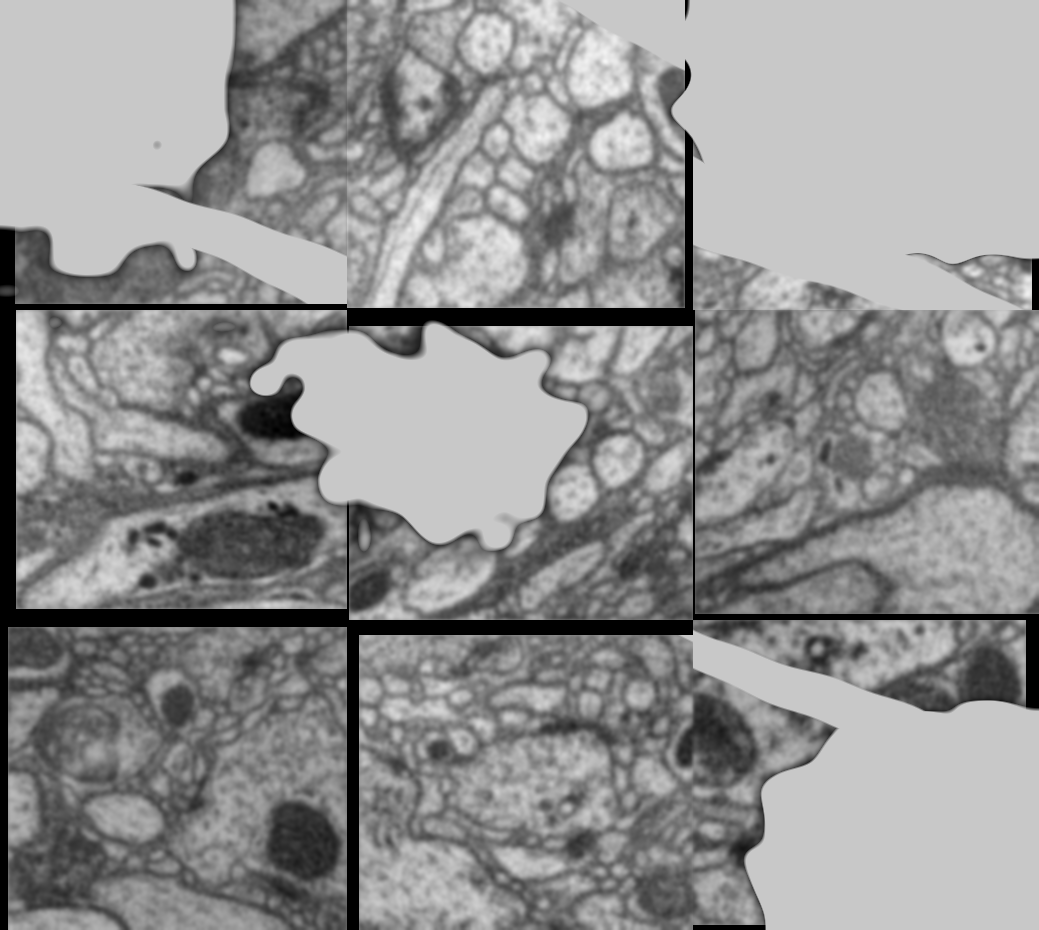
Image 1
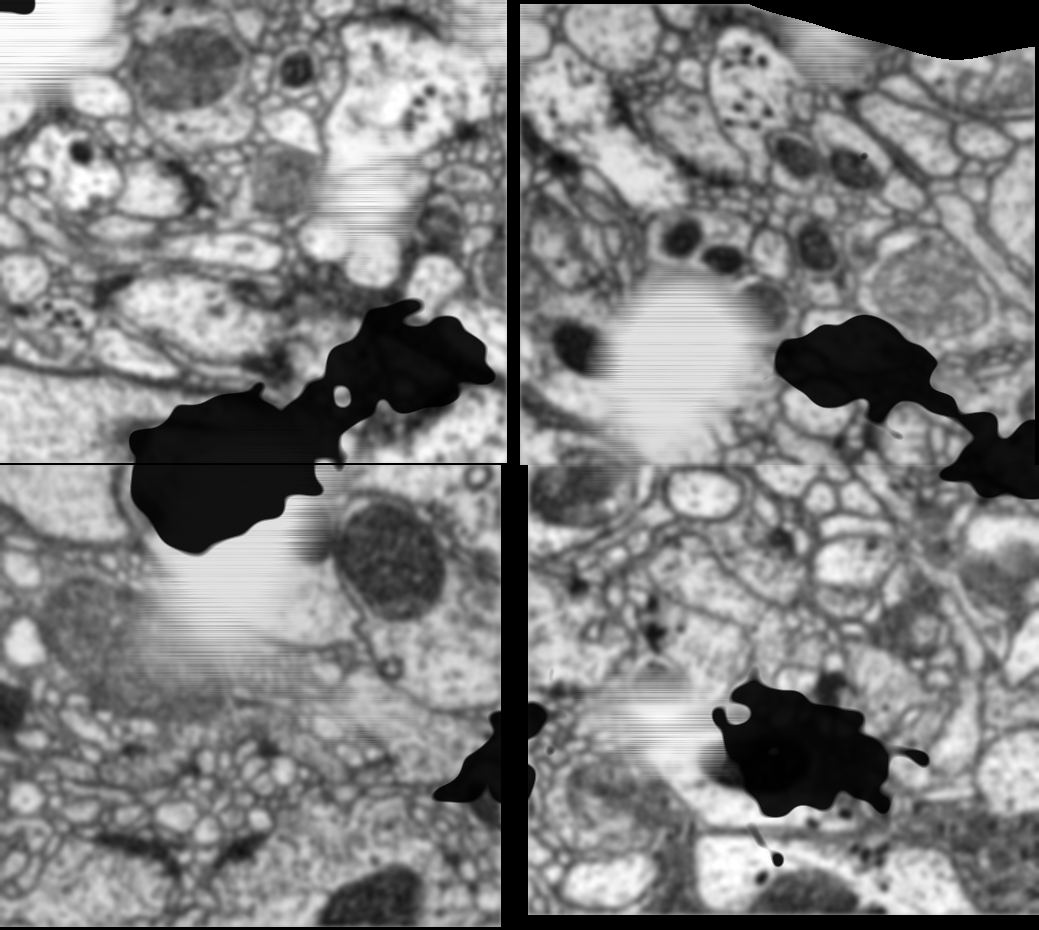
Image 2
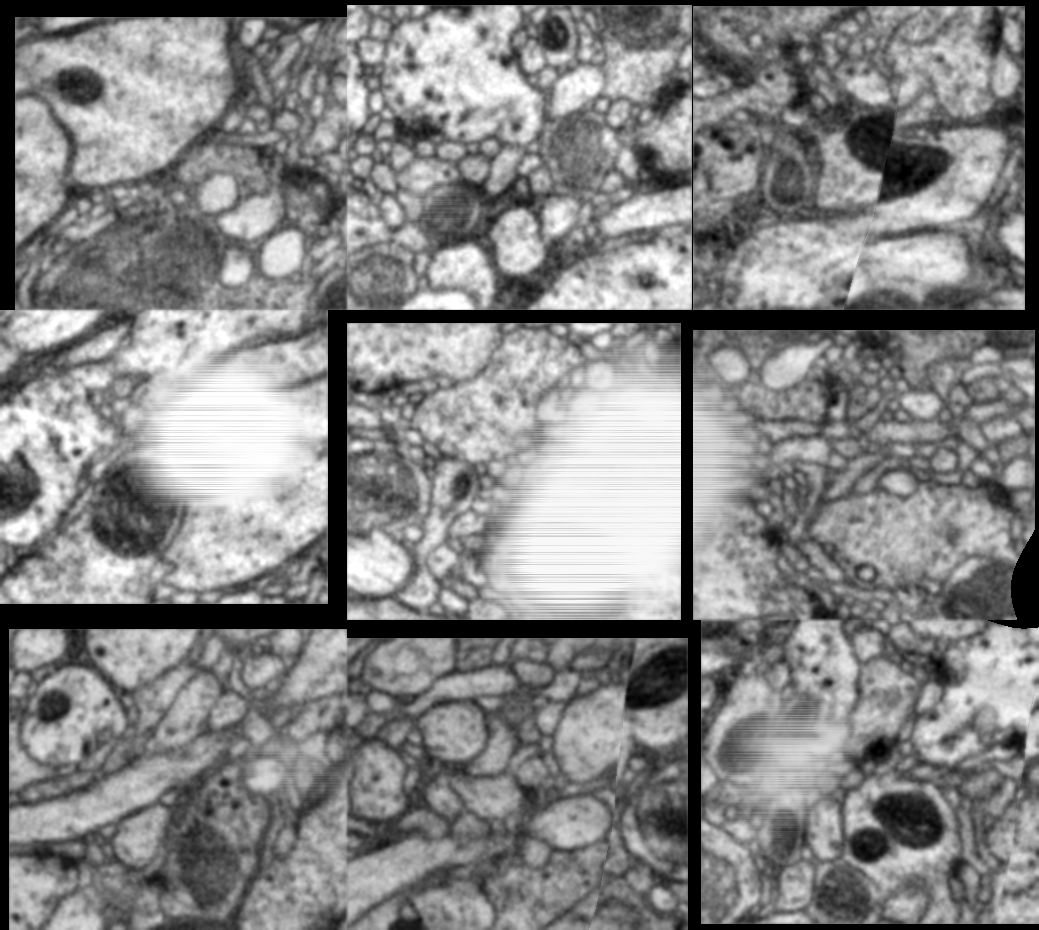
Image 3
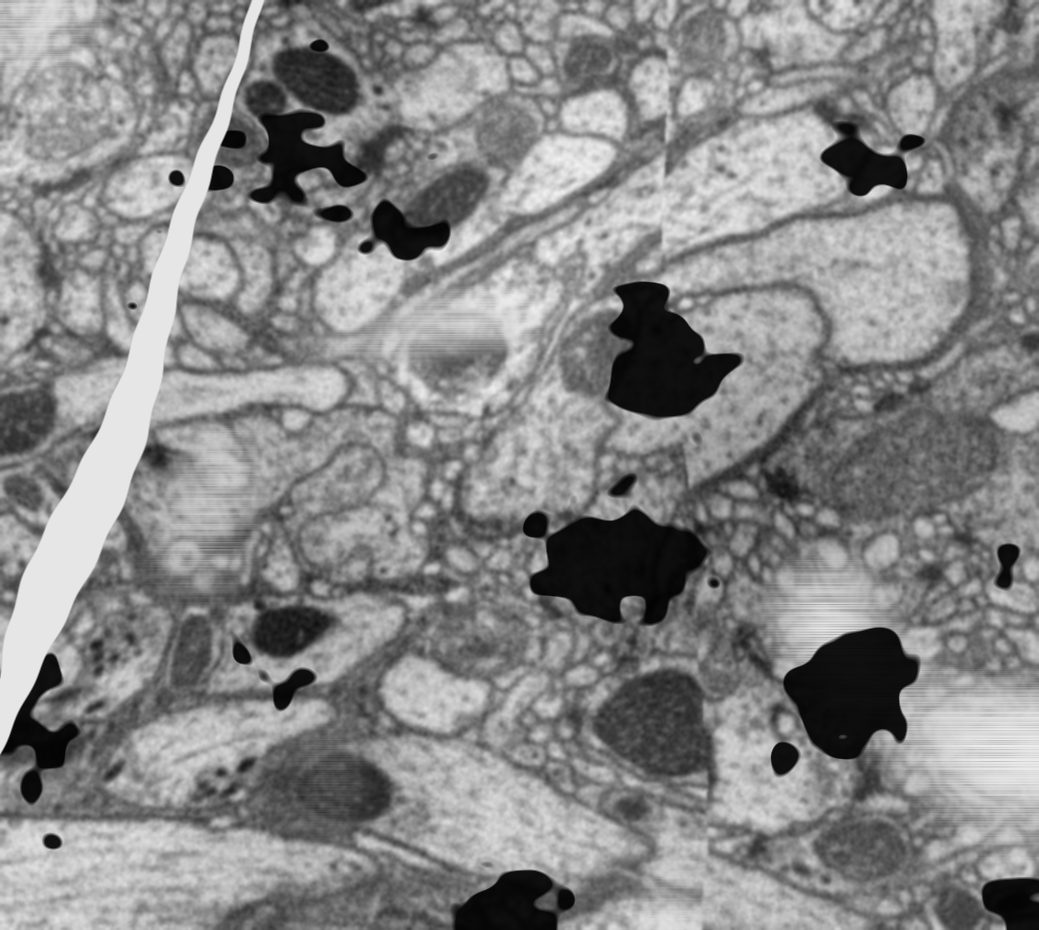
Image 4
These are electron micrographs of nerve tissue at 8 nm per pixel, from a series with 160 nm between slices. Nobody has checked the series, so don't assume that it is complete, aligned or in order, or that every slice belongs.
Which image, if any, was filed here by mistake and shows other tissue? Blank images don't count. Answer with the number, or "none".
none

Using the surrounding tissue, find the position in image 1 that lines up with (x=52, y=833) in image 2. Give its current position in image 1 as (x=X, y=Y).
(x=603, y=726)

